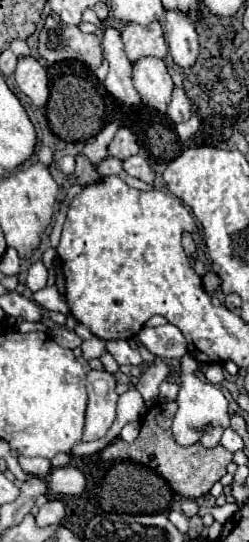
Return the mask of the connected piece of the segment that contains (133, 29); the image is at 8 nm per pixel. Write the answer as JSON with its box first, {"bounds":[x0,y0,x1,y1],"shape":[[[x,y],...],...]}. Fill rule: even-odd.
{"bounds":[121,21,167,61],"shape":[[[153,21],[149,25],[137,25],[137,23],[127,23],[123,33],[121,33],[125,53],[131,61],[137,61],[139,57],[151,55],[163,59],[167,53],[167,45],[163,39],[163,29],[159,21]]]}

